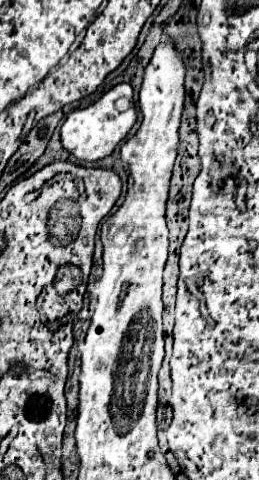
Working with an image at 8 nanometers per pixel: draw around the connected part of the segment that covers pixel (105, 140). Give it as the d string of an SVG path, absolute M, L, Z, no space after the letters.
M120 83L90 107L72 111L60 129L60 141L62 147L68 153L72 153L78 161L98 161L114 151L114 147L132 129L134 121L136 121L136 109L132 103L132 87L128 83Z

